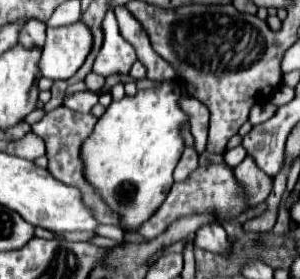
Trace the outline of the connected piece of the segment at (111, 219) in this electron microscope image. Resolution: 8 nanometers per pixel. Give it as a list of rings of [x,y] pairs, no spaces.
[[[58,106],[50,112],[44,114],[44,118],[38,122],[38,124],[32,124],[32,132],[38,134],[44,142],[46,142],[46,150],[48,150],[48,170],[50,174],[64,182],[64,184],[70,184],[70,186],[76,186],[82,190],[82,198],[84,198],[84,204],[90,206],[94,212],[96,212],[96,220],[100,224],[114,224],[118,228],[124,228],[122,222],[120,222],[120,214],[116,214],[114,210],[108,208],[108,204],[100,198],[98,190],[84,178],[84,162],[82,162],[82,156],[80,156],[80,150],[82,150],[82,144],[84,140],[92,134],[94,126],[96,126],[98,118],[94,114],[80,114],[80,112],[72,112],[68,110],[66,106]]]

